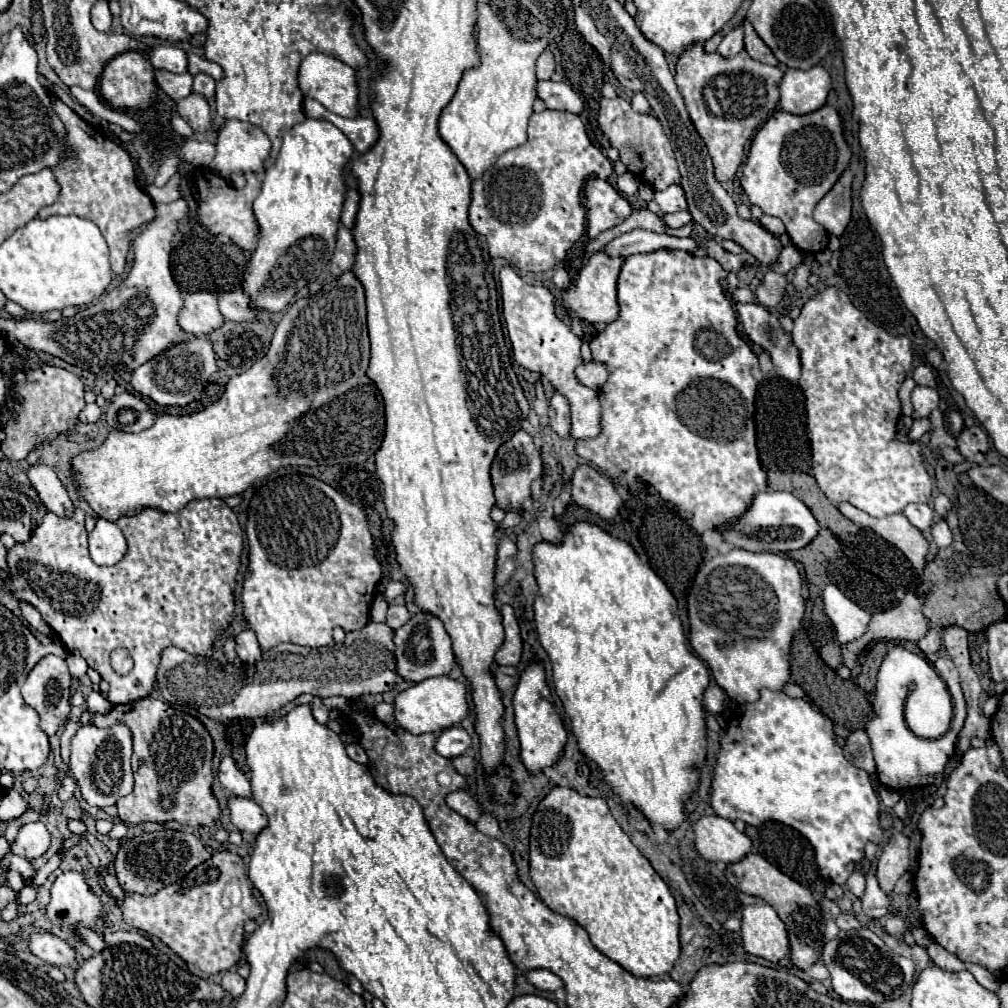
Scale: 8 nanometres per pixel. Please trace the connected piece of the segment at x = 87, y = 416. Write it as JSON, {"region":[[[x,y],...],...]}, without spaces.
{"region":[[[90,403],[90,405],[86,405],[86,407],[80,411],[78,421],[80,421],[80,423],[98,423],[100,415],[102,415],[100,407],[98,407],[96,403]]]}

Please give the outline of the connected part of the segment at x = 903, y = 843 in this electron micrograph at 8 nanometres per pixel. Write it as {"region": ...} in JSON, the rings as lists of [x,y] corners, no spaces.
{"region":[[[894,833],[880,851],[878,865],[876,865],[876,877],[878,877],[882,891],[888,893],[888,895],[892,893],[896,881],[910,867],[908,843],[910,843],[910,839],[904,833]]]}

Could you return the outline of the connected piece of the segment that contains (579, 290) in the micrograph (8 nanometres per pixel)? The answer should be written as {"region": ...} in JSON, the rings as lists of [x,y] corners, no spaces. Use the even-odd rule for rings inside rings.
{"region":[[[604,249],[592,253],[586,265],[578,273],[578,281],[572,283],[572,289],[564,293],[564,303],[568,313],[576,313],[582,321],[588,323],[612,323],[618,317],[618,301],[616,301],[616,281],[618,273],[624,265],[624,257],[610,257]]]}

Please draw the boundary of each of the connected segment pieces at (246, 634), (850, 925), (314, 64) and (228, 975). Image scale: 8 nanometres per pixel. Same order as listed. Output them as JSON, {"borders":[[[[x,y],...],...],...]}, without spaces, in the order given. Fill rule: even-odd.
{"borders":[[[[250,629],[242,631],[242,633],[236,637],[236,653],[238,653],[238,657],[242,659],[242,663],[246,663],[246,665],[256,663],[256,661],[260,659],[262,651],[260,651],[260,645],[258,645],[258,641],[256,641],[256,635],[254,635]]],[[[840,913],[840,915],[834,917],[834,921],[836,921],[836,925],[838,925],[842,931],[850,931],[850,929],[858,929],[858,927],[860,927],[858,919],[854,917],[854,913]]],[[[310,53],[298,73],[300,89],[306,97],[312,97],[320,101],[328,111],[340,115],[340,117],[358,117],[358,83],[356,83],[356,71],[342,63],[340,59],[324,53]]],[[[226,971],[226,973],[222,975],[220,985],[222,985],[222,987],[224,987],[232,997],[238,997],[238,995],[242,995],[242,993],[244,993],[246,981],[244,981],[236,971]]]]}

